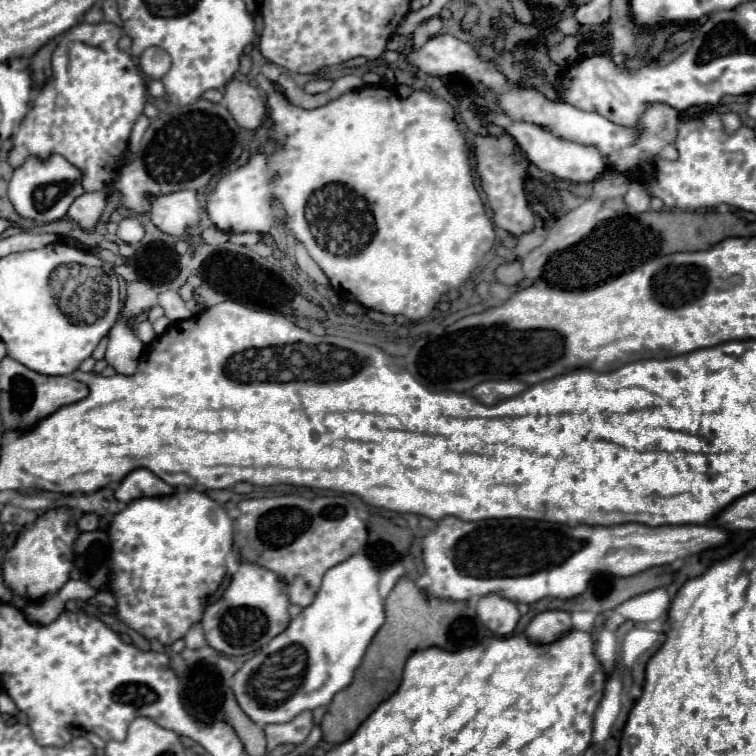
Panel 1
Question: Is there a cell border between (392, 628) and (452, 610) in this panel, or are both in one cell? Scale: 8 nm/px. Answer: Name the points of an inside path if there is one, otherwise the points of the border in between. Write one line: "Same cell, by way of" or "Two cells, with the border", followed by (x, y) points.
Same cell, by way of (422, 612)

